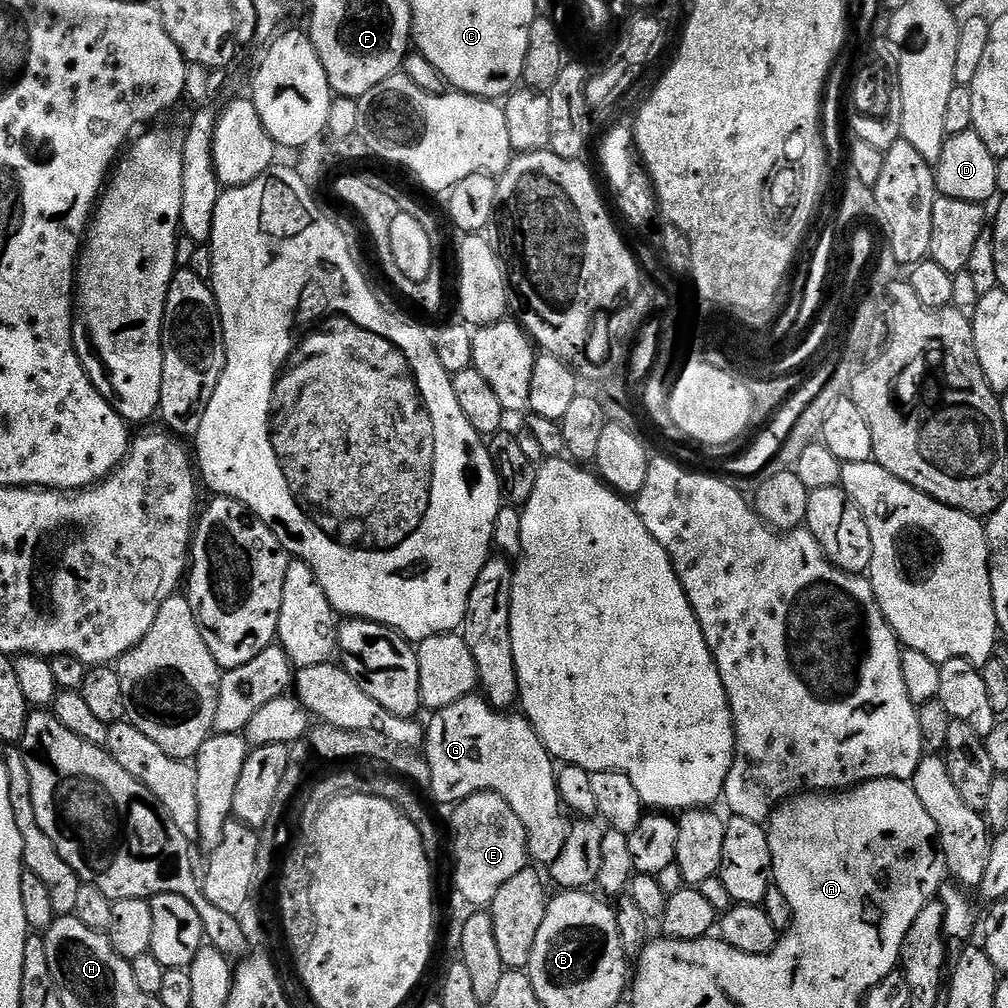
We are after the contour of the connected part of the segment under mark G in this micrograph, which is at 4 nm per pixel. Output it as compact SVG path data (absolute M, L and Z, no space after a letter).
M476 694L467 696L466 698L462 698L458 702L454 702L450 706L446 706L445 708L435 709L435 711L433 711L431 713L431 715L429 715L432 717L430 717L429 720L426 720L426 739L424 741L424 746L422 749L423 755L426 757L428 765L430 766L430 782L428 783L427 787L430 789L430 791L432 791L432 796L434 799L437 800L438 803L448 804L447 806L455 806L461 802L467 801L469 798L479 797L479 796L476 796L479 794L479 792L493 792L493 794L496 795L493 797L499 798L501 801L503 801L503 803L508 804L510 806L510 810L514 810L514 814L516 815L516 817L518 817L520 819L520 824L524 828L524 835L528 841L529 857L531 857L531 859L533 861L535 861L535 863L537 865L544 864L544 866L551 866L551 864L553 864L553 862L555 862L556 859L558 858L558 854L562 854L562 846L566 846L566 838L568 837L568 829L570 827L569 821L567 821L567 822L564 821L564 814L566 815L566 812L565 812L565 809L562 807L562 803L561 803L561 799L560 799L560 792L557 788L558 768L557 768L557 765L553 761L552 755L546 750L546 746L542 746L542 742L538 738L538 734L536 733L535 730L533 730L533 728L531 728L531 726L528 724L527 720L524 719L523 715L520 715L520 714L515 714L516 716L508 716L508 715L512 715L512 714L505 714L503 711L493 708L492 705L489 704L487 700L481 698L479 695L476 695Z

